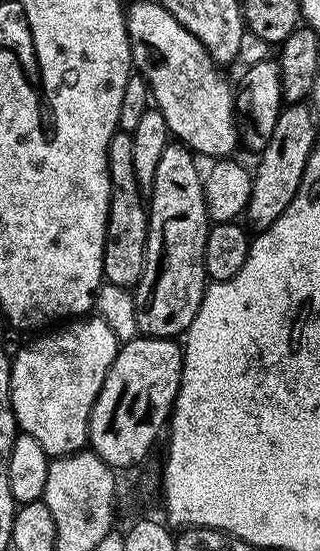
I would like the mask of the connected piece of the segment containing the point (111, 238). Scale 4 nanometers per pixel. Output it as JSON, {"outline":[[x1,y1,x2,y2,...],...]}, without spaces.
{"outline":[[115,132,108,144,110,207,106,221,106,247,102,272,111,286,137,286,146,259,146,233,150,223,144,192,138,187,136,167,132,164,132,133]]}

